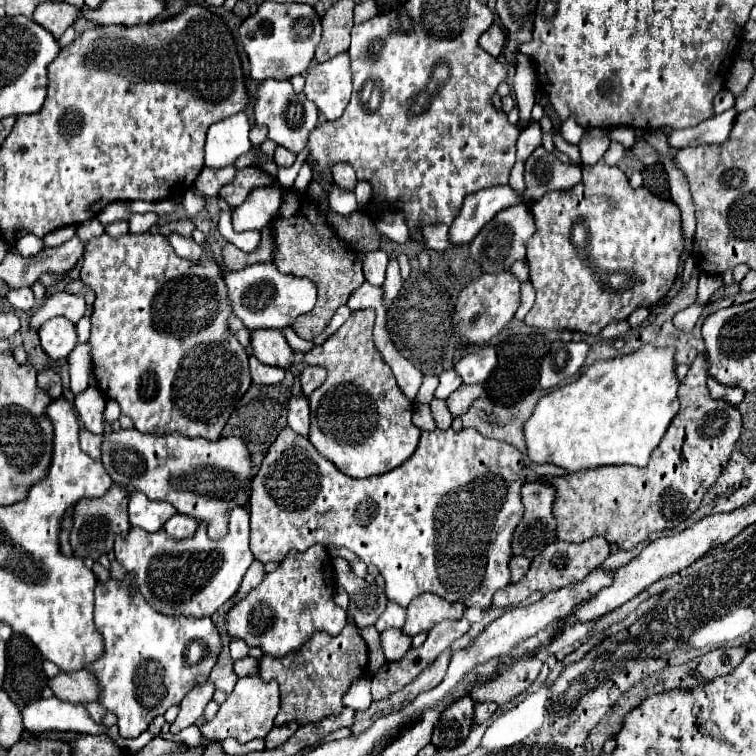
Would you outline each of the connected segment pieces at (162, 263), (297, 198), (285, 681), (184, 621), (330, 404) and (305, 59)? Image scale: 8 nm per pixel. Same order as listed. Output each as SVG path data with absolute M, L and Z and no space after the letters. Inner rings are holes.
M145 232L119 238L101 234L85 246L81 282L91 286L97 296L89 344L101 394L109 400L117 400L121 414L129 416L139 432L159 436L179 432L191 438L203 436L207 440L217 440L237 402L247 392L251 374L247 352L227 328L227 318L231 314L227 286L219 266L211 258L211 250L205 248L205 258L195 264L179 258L161 234Z
M285 188L283 202L279 206L279 212L271 228L273 228L273 240L275 240L273 262L277 264L277 270L285 274L309 278L317 286L319 304L315 304L315 310L291 322L291 328L295 330L295 334L309 340L325 328L325 324L331 320L333 312L337 310L337 306L347 304L347 298L351 296L351 292L365 282L361 260L355 248L349 248L337 236L337 232L327 224L325 214L319 210L317 202L309 198L307 192L299 192L299 190L293 192L291 188Z
M347 624L337 636L313 634L303 650L293 650L283 658L263 656L259 660L259 674L265 682L275 680L281 692L281 708L275 716L275 726L297 720L299 724L319 722L331 714L341 712L341 698L351 682L363 676L367 668L367 644L357 632L355 624Z
M125 574L123 580L111 578L97 584L95 626L103 636L103 656L85 666L99 682L101 692L97 702L117 716L121 738L137 738L155 716L165 714L195 684L205 682L221 652L219 632L211 618L163 616L139 592L131 594L131 588L131 574ZM147 662L155 662L161 670L147 670Z
M371 308L351 312L347 322L321 346L305 354L305 364L327 370L327 380L309 396L309 440L343 474L369 478L401 466L413 456L421 430L413 426L413 402L399 390L389 364L373 342L375 312Z
M263 2L257 14L243 20L239 28L239 40L247 52L249 76L253 80L287 80L295 74L303 74L309 68L315 48L321 40L321 18L309 4Z

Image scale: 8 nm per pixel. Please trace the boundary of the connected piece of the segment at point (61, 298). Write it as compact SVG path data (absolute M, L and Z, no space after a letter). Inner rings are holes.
M59 292L45 300L45 304L33 314L31 318L31 328L37 330L45 320L55 316L64 316L72 323L79 322L79 318L85 312L85 300L81 296L73 296L67 292Z

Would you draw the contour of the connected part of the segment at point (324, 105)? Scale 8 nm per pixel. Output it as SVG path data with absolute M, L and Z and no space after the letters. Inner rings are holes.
M343 52L323 64L313 64L305 82L305 94L309 100L313 100L319 110L325 114L327 120L337 120L345 106L349 104L351 98L351 90L353 90L353 82L351 82L351 62L349 62L349 54Z

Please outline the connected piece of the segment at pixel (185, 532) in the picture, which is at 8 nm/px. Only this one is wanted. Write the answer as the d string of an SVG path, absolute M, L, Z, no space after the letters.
M175 514L165 522L165 532L173 538L189 538L191 534L195 534L199 522L195 522L195 518L187 518L185 514Z

